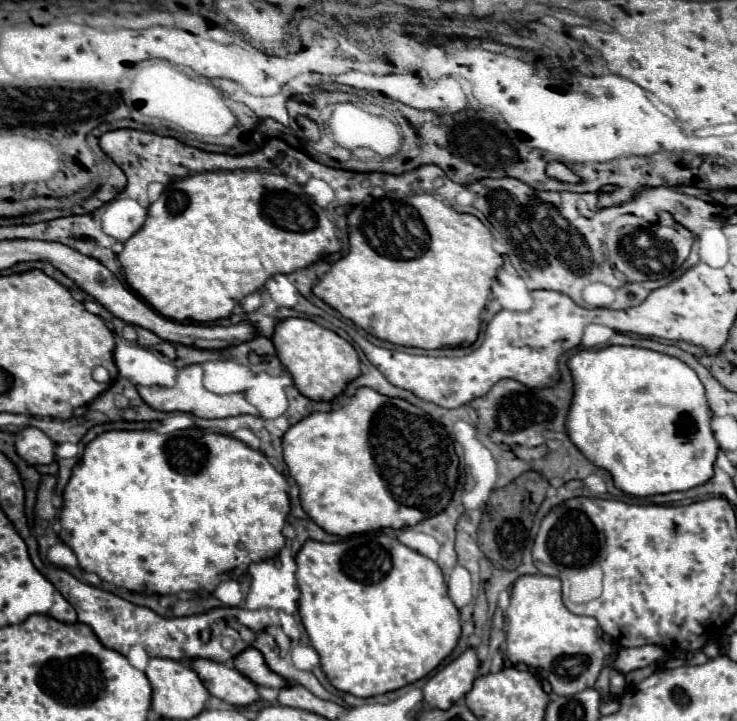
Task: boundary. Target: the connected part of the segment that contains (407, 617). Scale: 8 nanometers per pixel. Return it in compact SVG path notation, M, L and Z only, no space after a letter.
M383 532L357 534L335 544L307 540L295 562L301 590L299 616L311 646L319 652L325 676L337 690L359 698L399 690L431 674L455 650L461 636L459 610L447 596L441 568L399 540Z

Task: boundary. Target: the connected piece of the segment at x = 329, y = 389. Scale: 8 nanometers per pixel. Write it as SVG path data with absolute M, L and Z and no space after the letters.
M287 318L279 322L275 328L273 344L277 348L279 360L293 376L299 392L311 400L329 402L337 398L351 380L361 376L361 360L357 356L357 350L339 334L315 324L313 320Z

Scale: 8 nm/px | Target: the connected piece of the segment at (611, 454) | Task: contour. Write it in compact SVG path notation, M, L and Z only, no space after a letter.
M607 346L599 350L579 350L575 356L569 360L569 370L575 380L575 400L571 402L571 416L567 418L567 432L571 436L571 442L595 464L613 474L615 486L627 494L633 496L653 496L653 494L667 494L675 490L689 490L699 484L705 484L713 476L713 462L717 456L717 440L711 432L711 410L707 406L705 398L705 388L699 382L697 374L679 358L655 352L655 350L645 350L645 348L631 348L631 346Z

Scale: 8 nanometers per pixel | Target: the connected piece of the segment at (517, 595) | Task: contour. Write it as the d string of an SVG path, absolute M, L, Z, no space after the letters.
M533 574L533 576L521 576L515 584L513 584L513 594L511 594L511 604L509 604L509 610L507 610L507 658L513 662L513 664L527 664L527 666L533 666L533 668L539 668L545 676L547 676L547 682L551 684L553 688L553 694L557 696L571 696L571 694L577 694L577 692L583 692L587 688L593 688L599 674L601 674L601 668L607 664L607 654L605 654L605 646L603 646L603 630L599 628L597 620L591 618L591 616L577 616L573 612L569 612L565 608L565 604L561 602L561 582L553 576L539 576L539 574Z

